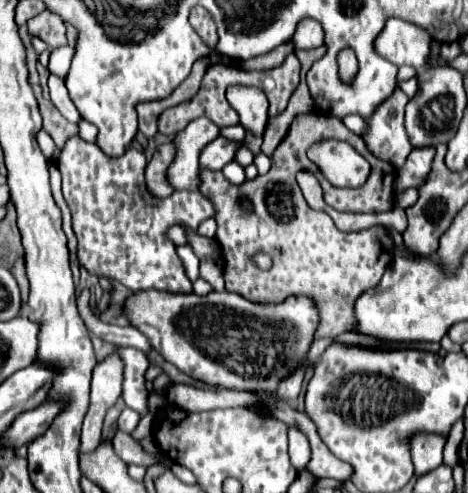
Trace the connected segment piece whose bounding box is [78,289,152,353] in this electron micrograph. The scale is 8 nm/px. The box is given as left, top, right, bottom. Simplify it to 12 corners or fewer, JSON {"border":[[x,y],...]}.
{"border":[[88,289],[78,295],[78,309],[94,335],[114,345],[152,349],[136,327],[102,323],[90,311]]}

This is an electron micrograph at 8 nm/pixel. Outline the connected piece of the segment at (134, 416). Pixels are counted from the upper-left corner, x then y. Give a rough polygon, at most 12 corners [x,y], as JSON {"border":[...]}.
{"border":[[126,407],[118,417],[118,429],[132,433],[140,415]]}

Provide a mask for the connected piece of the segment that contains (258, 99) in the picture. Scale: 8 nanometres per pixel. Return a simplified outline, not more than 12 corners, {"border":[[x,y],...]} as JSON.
{"border":[[232,85],[226,99],[240,125],[262,135],[268,99],[256,87]]}

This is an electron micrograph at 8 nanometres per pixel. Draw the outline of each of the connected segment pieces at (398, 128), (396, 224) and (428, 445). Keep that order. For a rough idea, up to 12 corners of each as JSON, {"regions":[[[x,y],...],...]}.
{"regions":[[[396,88],[366,119],[376,157],[404,165],[407,95]],[[390,209],[390,227],[406,229],[404,209]],[[446,435],[412,439],[416,475],[442,465]]]}

